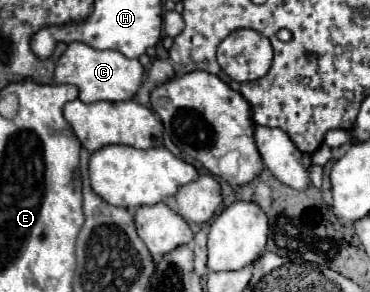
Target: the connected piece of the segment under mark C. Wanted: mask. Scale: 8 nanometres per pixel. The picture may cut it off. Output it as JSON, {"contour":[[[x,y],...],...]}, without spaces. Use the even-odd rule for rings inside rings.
{"contour":[[[71,42],[55,66],[55,82],[75,84],[79,88],[79,100],[83,102],[131,100],[135,98],[143,82],[143,74],[145,70],[139,64],[139,60],[125,58],[123,54],[117,54],[115,50],[93,50],[91,46],[85,46],[81,42]]]}

